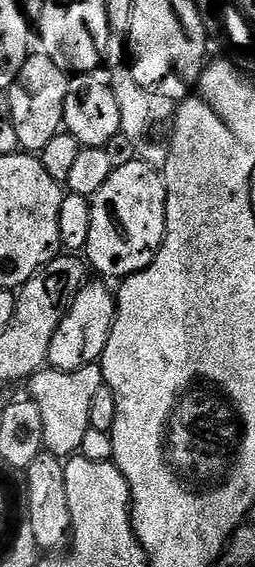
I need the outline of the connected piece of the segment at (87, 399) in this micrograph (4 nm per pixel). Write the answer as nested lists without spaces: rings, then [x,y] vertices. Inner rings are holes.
[[[101,363],[89,364],[75,372],[59,372],[47,367],[37,372],[28,381],[29,399],[40,408],[40,418],[44,420],[44,448],[59,458],[69,458],[81,449],[84,434],[90,429],[88,410],[96,390],[104,387]]]

